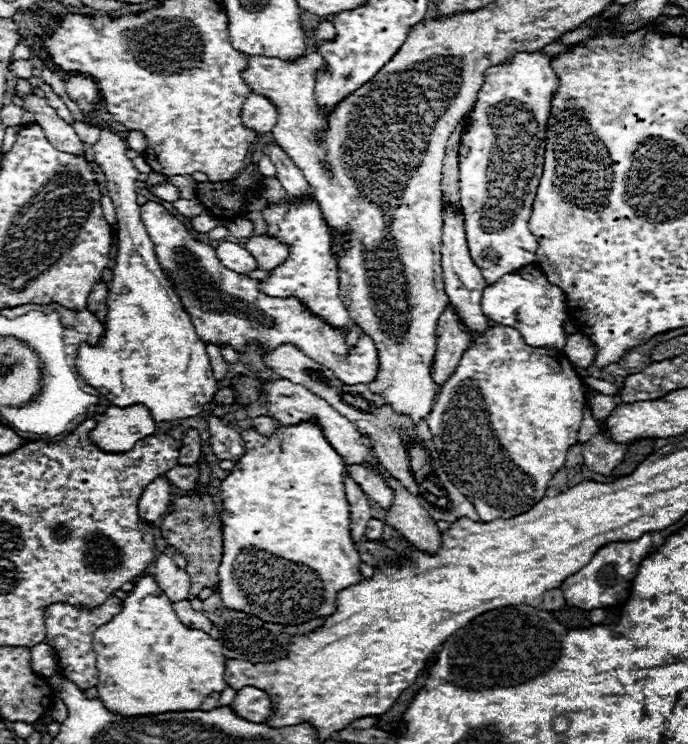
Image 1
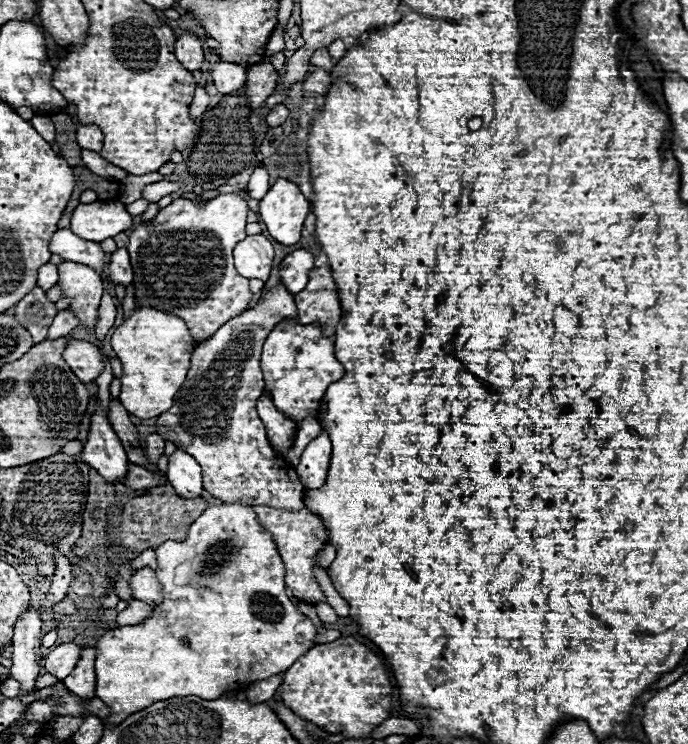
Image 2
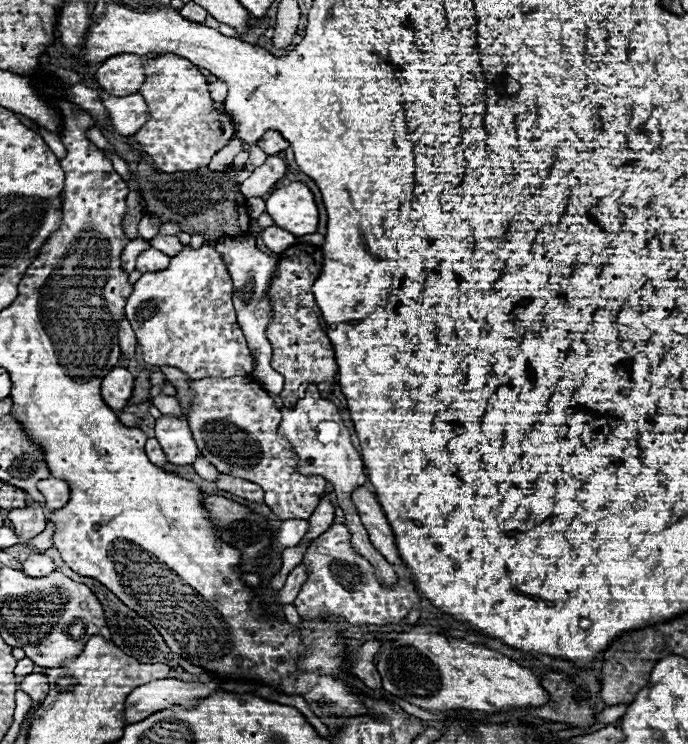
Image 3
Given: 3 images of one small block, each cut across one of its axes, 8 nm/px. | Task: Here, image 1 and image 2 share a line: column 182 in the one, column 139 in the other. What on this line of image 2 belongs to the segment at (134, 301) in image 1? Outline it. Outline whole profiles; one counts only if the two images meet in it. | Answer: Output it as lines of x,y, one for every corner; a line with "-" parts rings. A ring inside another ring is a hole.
136,306
134,314
112,334
112,348
124,368
120,392
120,402
124,408
142,420
170,410
176,392
186,380
190,356
196,348
184,320
150,306

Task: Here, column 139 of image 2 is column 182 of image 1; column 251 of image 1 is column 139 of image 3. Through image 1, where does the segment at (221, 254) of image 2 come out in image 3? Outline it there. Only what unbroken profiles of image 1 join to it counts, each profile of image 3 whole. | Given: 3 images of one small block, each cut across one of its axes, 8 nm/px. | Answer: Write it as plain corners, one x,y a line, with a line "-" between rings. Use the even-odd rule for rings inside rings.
210,244
198,250
184,246
166,270
144,272
126,300
126,318
136,332
142,358
154,366
180,368
190,378
250,374
254,360
236,322
232,292
226,262

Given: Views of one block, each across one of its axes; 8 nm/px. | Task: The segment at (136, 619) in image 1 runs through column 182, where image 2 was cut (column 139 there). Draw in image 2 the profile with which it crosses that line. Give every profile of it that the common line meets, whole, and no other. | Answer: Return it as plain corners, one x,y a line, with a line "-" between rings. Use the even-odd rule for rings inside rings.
210,506
190,526
184,542
164,542
156,548
156,558
156,578
164,588
164,600
142,624
110,630
96,644
96,696
112,710
104,724
120,724
130,714
174,696
214,700
224,692
284,672
316,644
316,626
284,594
284,562
272,534
260,524
252,506

